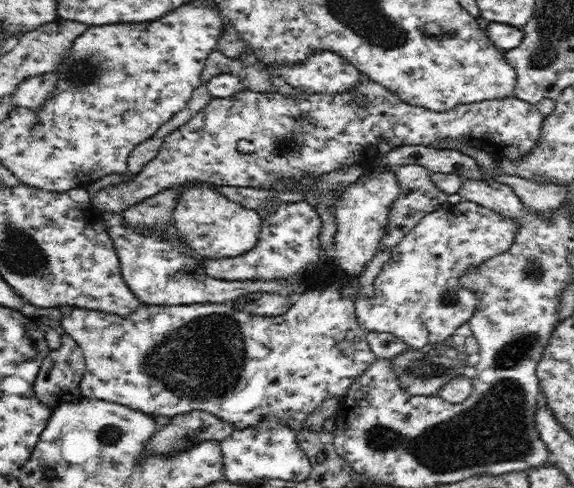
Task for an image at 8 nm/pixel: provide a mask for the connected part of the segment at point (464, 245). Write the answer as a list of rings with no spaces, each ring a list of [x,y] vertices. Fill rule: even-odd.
[[[465,199],[453,206],[427,214],[392,249],[392,258],[384,264],[374,279],[374,296],[355,296],[354,306],[358,323],[369,331],[394,334],[414,349],[434,342],[448,342],[454,330],[468,322],[479,301],[477,292],[459,285],[460,275],[470,267],[474,269],[484,262],[490,262],[496,255],[506,252],[514,244],[520,226],[517,220],[505,218],[498,211]]]

